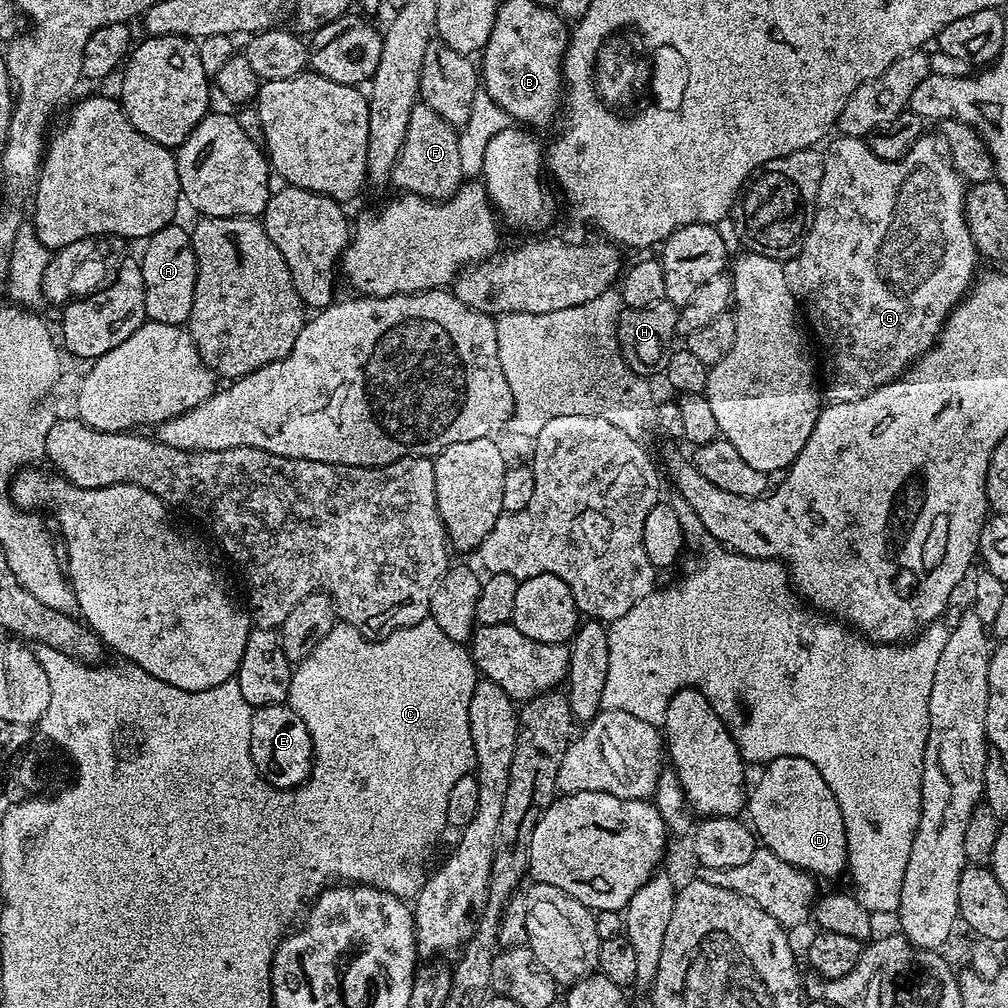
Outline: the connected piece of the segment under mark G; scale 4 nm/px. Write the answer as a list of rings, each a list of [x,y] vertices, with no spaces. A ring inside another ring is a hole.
[[[931,134],[921,136],[916,141],[916,145],[900,160],[878,158],[878,154],[871,152],[867,143],[858,136],[837,135],[835,139],[836,141],[829,146],[828,152],[826,151],[824,156],[822,186],[818,186],[816,212],[812,215],[812,225],[799,243],[800,252],[798,255],[791,256],[784,264],[784,273],[786,274],[786,282],[792,293],[796,295],[803,315],[805,312],[809,322],[812,323],[813,333],[811,332],[811,335],[814,340],[814,335],[816,335],[816,340],[820,343],[821,350],[824,351],[822,372],[823,375],[824,372],[828,375],[827,395],[829,392],[832,395],[829,397],[833,401],[848,402],[870,394],[878,386],[889,384],[936,343],[940,329],[943,328],[945,320],[948,319],[949,312],[964,299],[974,283],[974,277],[977,275],[976,256],[978,257],[978,249],[968,229],[965,181],[960,173],[952,167],[945,145],[939,139],[936,141]]]

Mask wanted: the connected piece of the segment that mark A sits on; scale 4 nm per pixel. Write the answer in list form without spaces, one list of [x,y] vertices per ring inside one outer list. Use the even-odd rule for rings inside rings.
[[[179,223],[167,224],[143,245],[144,256],[139,257],[142,282],[146,294],[146,317],[151,322],[187,325],[188,315],[194,306],[196,285],[196,255],[192,249],[189,229],[179,228]]]

